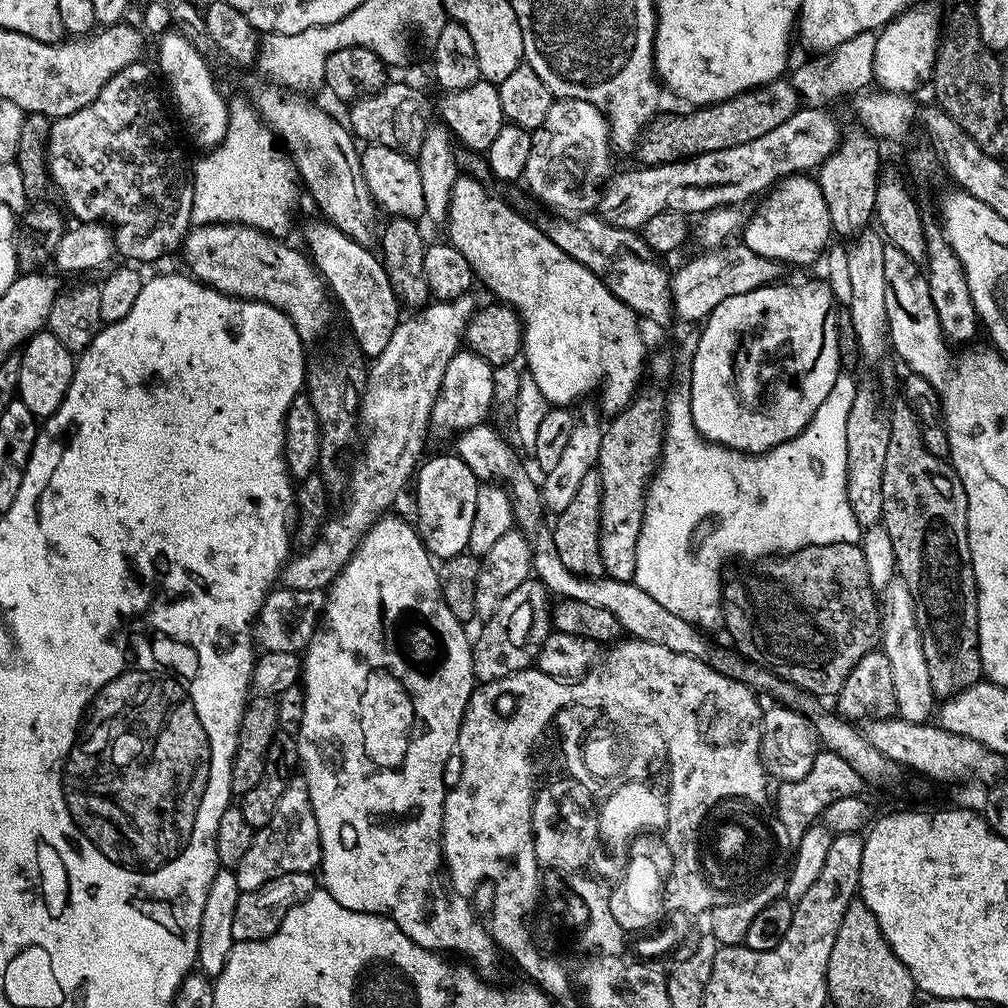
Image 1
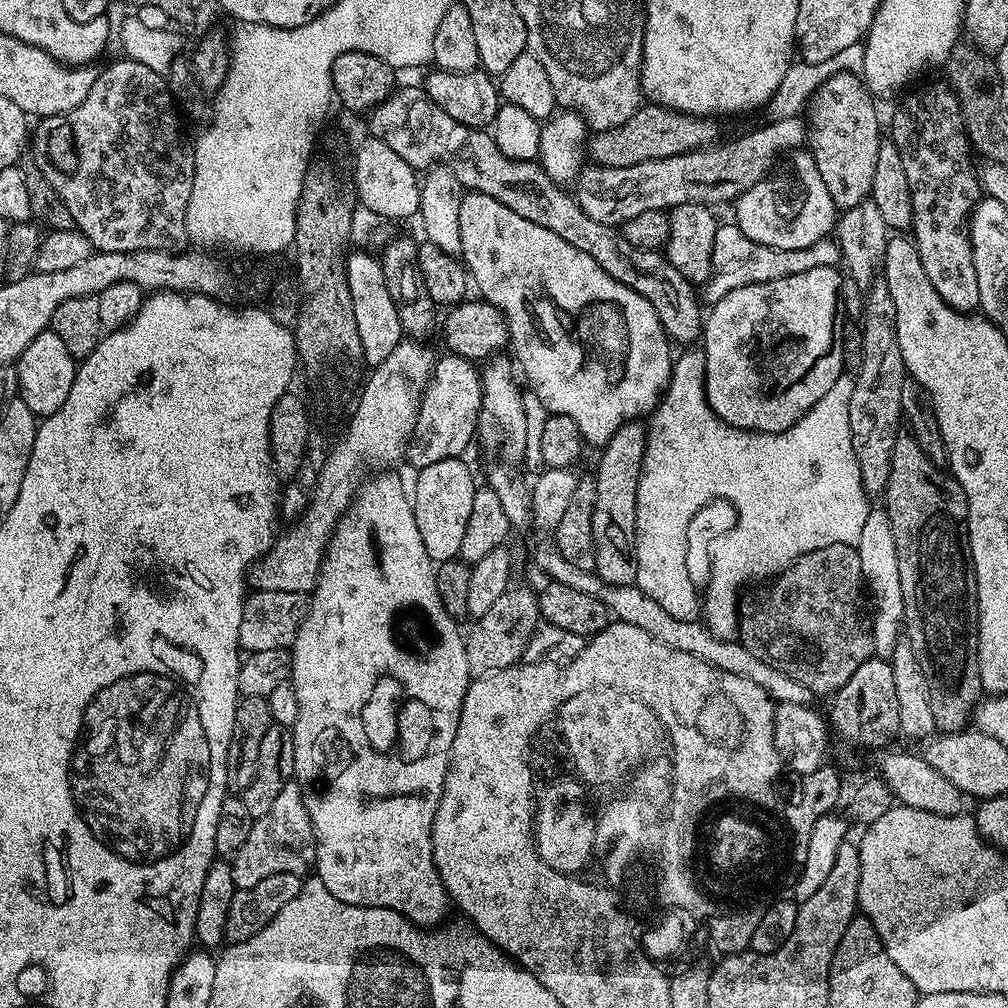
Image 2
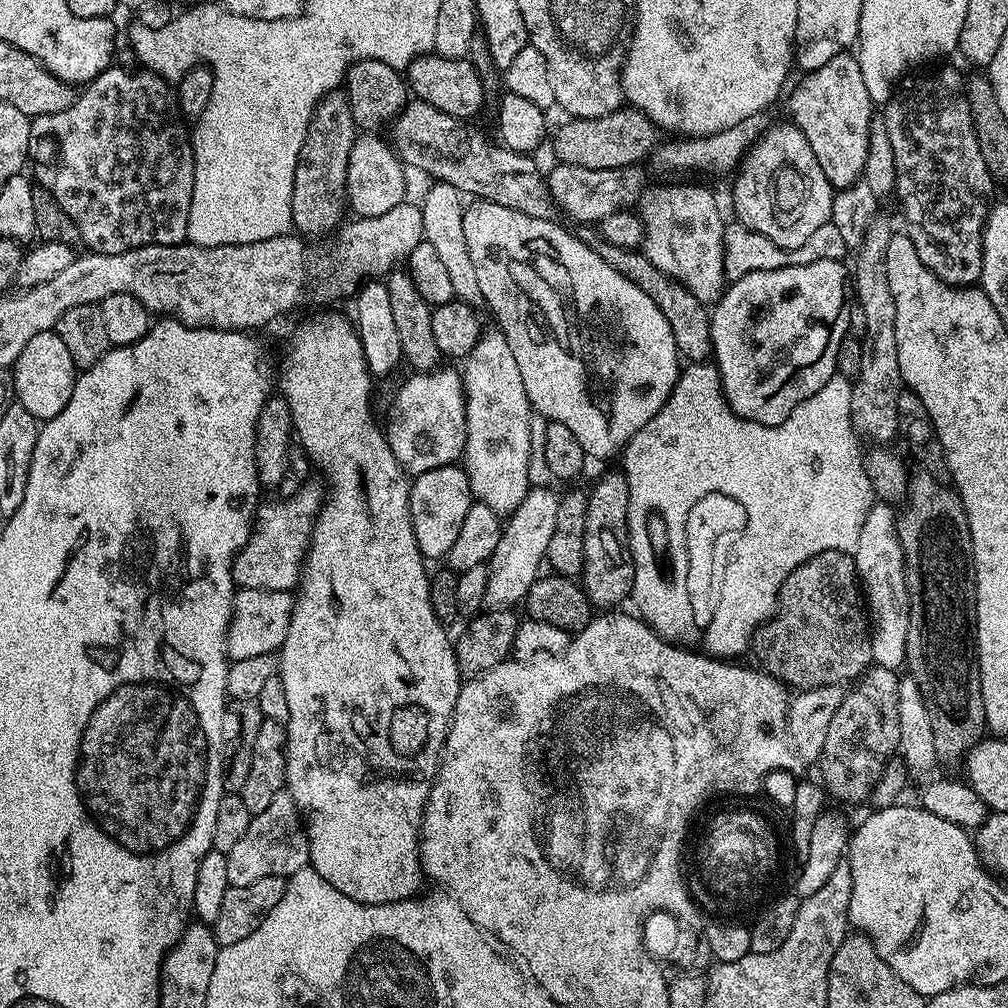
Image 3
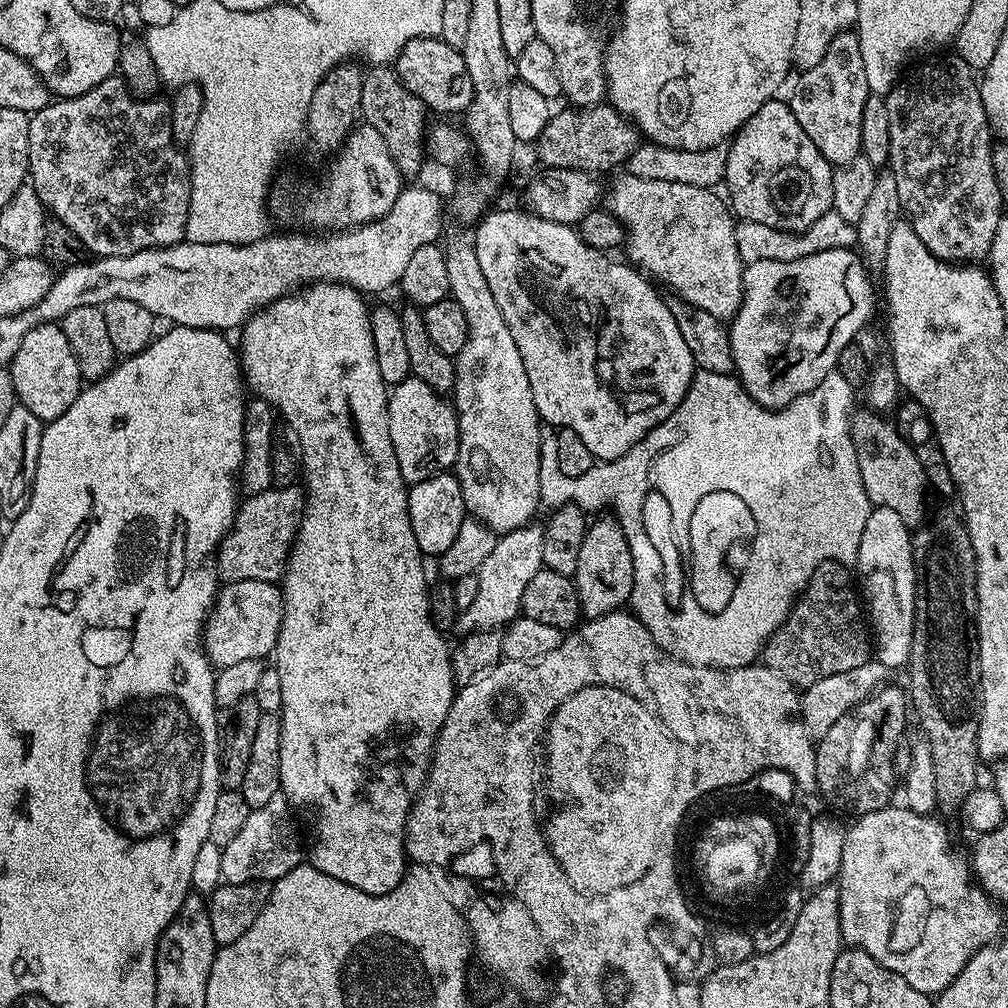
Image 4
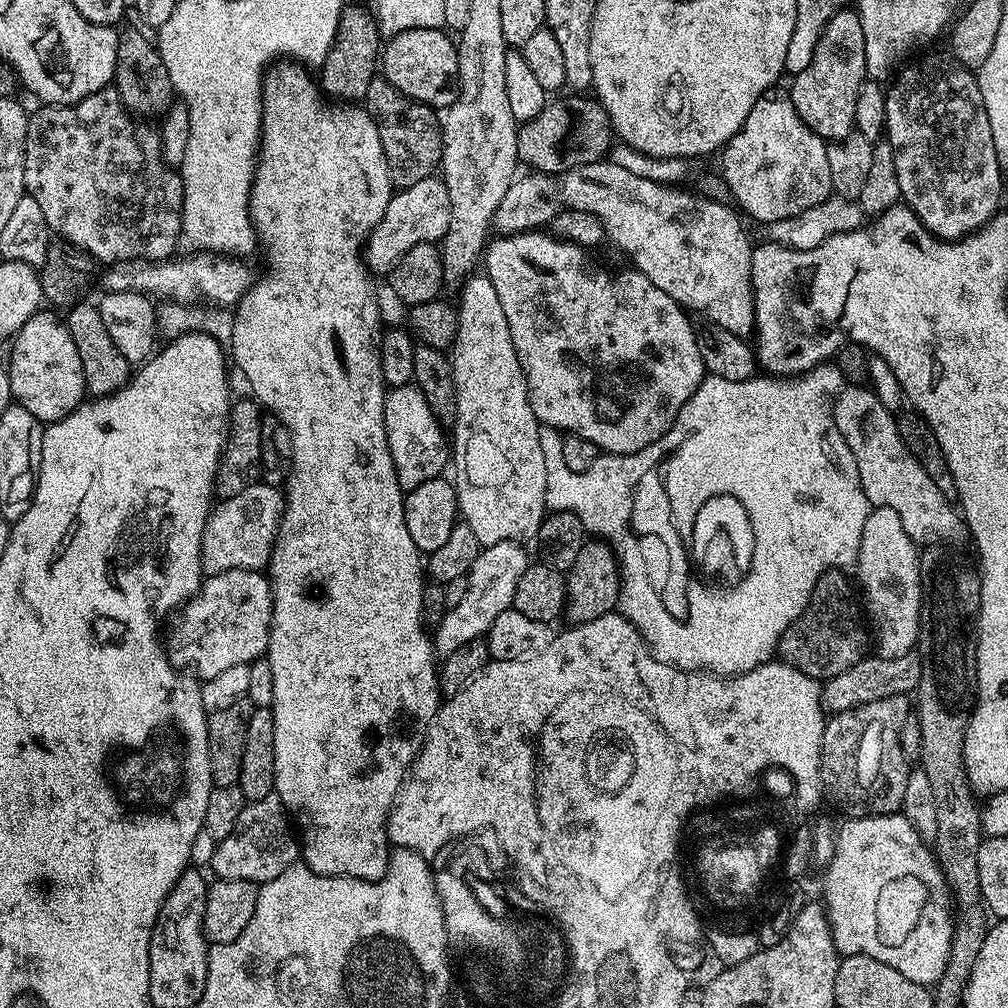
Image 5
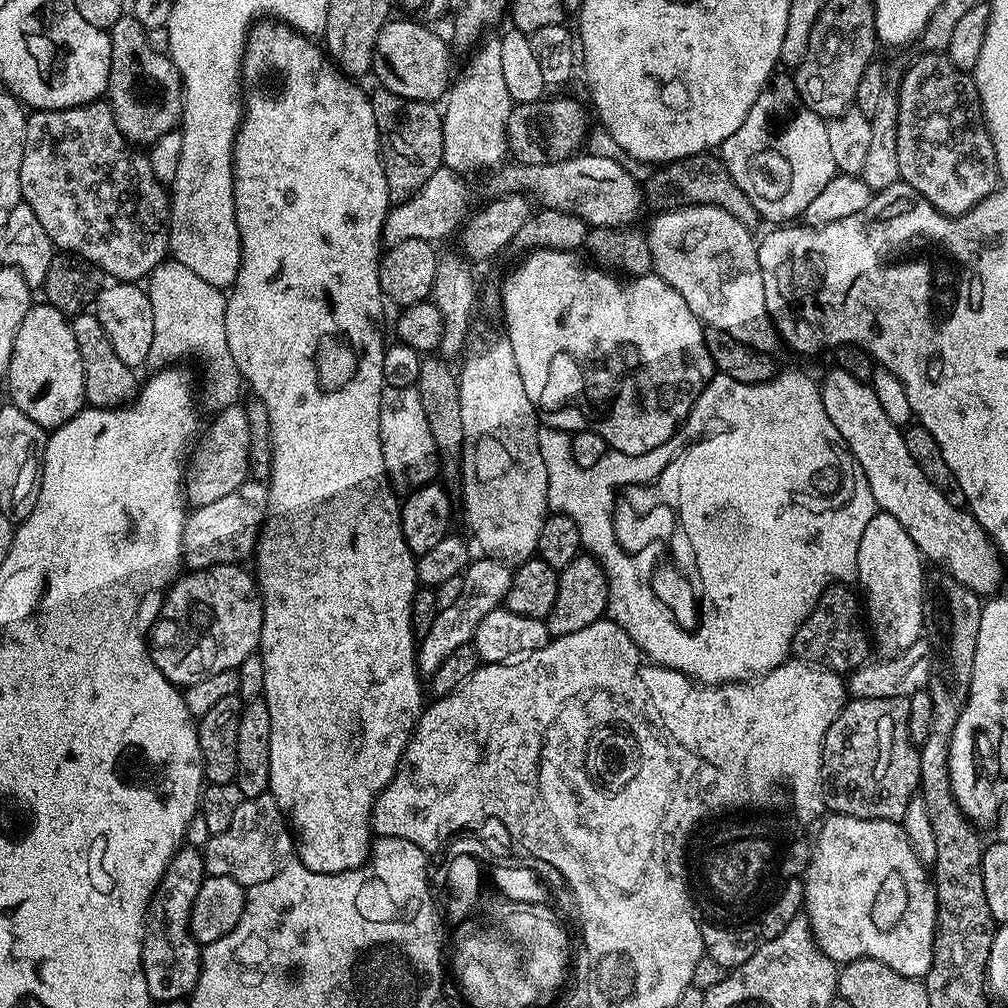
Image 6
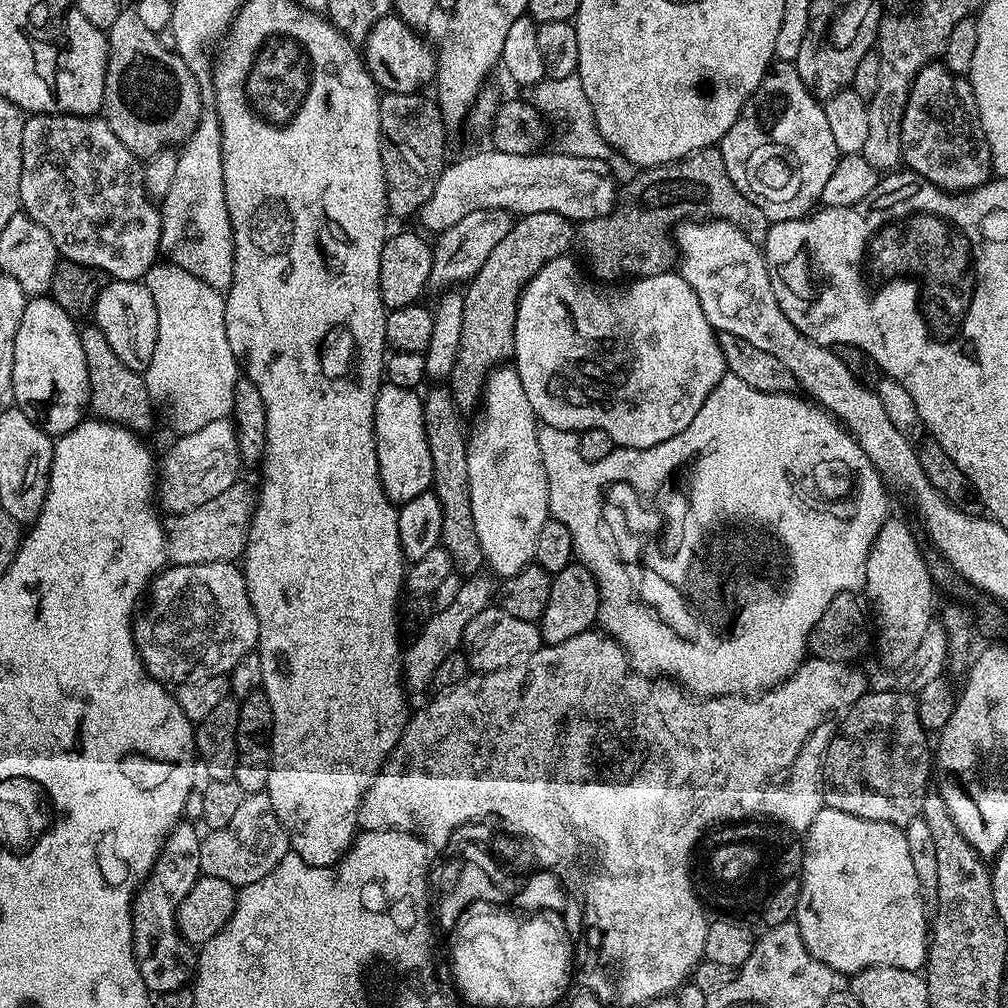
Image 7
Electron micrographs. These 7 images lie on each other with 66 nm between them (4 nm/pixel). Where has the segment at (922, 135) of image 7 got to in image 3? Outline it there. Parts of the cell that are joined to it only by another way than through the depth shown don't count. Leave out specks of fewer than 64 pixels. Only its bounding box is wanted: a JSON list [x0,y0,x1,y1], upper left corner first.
[882,68,994,286]

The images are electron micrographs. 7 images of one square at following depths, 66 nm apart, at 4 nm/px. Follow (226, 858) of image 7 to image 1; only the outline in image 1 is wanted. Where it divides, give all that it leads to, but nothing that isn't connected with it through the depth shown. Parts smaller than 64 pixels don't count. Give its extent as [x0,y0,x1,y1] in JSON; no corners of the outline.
[234,778,320,892]

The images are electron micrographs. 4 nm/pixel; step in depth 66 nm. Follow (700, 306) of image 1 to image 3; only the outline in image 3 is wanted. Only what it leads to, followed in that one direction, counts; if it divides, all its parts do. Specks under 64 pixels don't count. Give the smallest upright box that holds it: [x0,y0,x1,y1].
[724,222,849,281]

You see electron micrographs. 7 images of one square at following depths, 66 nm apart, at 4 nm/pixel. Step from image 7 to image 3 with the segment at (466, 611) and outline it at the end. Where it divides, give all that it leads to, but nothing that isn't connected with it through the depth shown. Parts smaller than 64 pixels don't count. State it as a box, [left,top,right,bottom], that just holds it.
[486,486,560,608]

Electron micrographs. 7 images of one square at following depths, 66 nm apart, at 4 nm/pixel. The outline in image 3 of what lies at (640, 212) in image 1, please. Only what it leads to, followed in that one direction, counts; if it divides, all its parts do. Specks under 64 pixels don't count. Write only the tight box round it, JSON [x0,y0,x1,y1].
[546,163,646,226]

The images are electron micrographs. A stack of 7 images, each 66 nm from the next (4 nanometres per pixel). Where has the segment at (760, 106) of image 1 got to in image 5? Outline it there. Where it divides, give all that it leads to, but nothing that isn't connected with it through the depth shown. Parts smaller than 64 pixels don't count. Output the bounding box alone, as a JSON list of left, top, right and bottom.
[518,94,614,174]

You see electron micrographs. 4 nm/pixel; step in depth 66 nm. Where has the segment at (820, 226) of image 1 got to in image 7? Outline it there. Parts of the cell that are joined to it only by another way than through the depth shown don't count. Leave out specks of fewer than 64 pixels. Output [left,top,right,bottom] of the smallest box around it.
[718,62,838,222]

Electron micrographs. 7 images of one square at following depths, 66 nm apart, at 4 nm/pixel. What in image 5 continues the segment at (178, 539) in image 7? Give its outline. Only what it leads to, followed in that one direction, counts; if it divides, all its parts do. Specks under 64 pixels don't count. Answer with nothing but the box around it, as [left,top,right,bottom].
[200,482,284,573]

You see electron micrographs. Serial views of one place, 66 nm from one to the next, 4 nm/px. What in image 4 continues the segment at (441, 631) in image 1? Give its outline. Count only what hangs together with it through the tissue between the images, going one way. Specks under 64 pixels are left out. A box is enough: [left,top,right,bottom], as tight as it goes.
[238,282,458,896]

